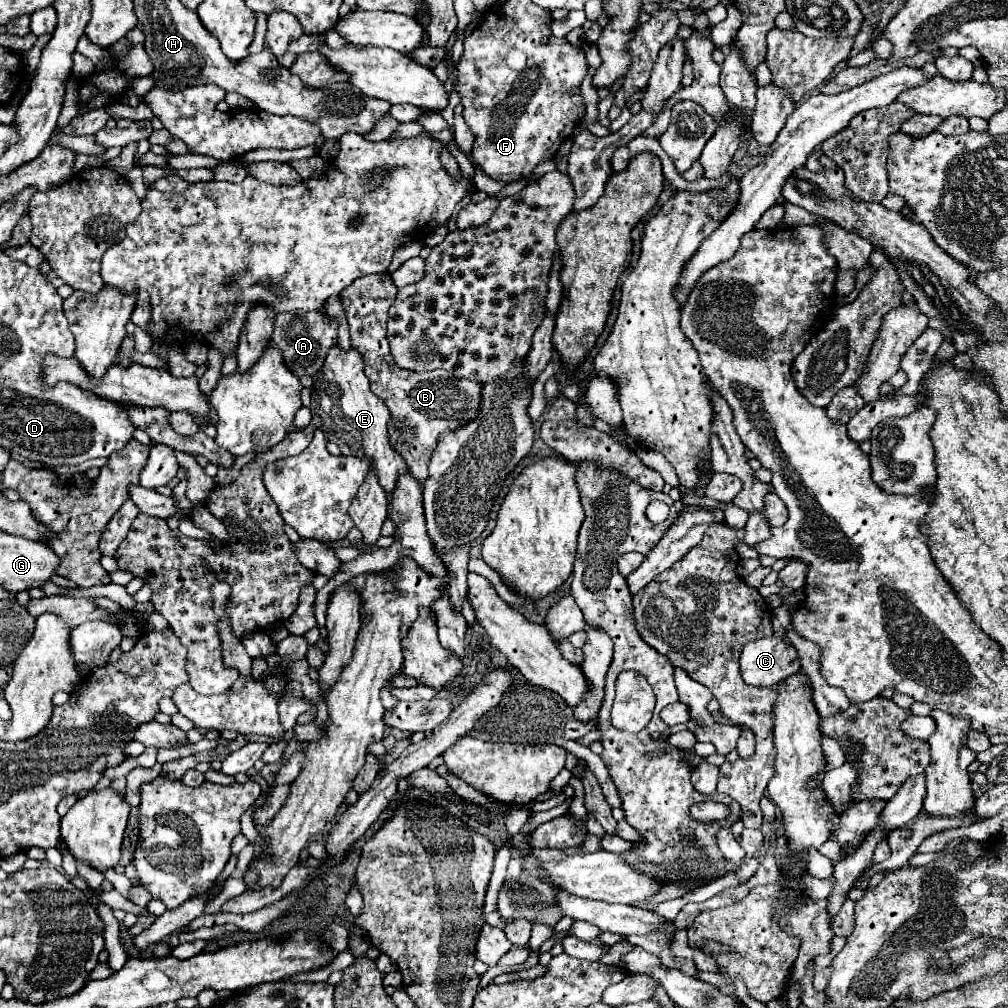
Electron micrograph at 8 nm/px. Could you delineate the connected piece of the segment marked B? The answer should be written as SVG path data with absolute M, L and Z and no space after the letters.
M381 273L357 279L353 285L349 285L349 289L341 293L341 301L349 321L353 347L359 349L365 361L365 375L371 381L371 391L379 399L383 399L383 403L391 411L391 445L397 453L401 453L413 475L423 483L427 477L429 453L433 453L433 445L439 433L459 429L461 425L469 423L473 415L477 415L477 405L481 401L481 385L469 379L453 377L451 373L445 373L441 369L415 373L401 369L393 363L387 345L387 311L395 301L395 293L397 287L393 285L391 275Z

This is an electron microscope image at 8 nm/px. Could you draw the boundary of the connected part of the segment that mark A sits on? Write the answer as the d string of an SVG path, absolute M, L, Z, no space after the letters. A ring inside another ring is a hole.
M321 311L277 313L275 315L275 331L273 331L271 341L281 351L283 363L287 365L287 369L293 375L297 375L297 377L311 375L313 377L321 369L327 351L337 343L337 321L331 319L331 325L325 325Z

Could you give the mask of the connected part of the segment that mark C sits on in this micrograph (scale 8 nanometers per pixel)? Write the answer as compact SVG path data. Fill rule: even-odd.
M783 639L749 641L741 651L741 677L753 687L771 687L801 667L793 645Z

